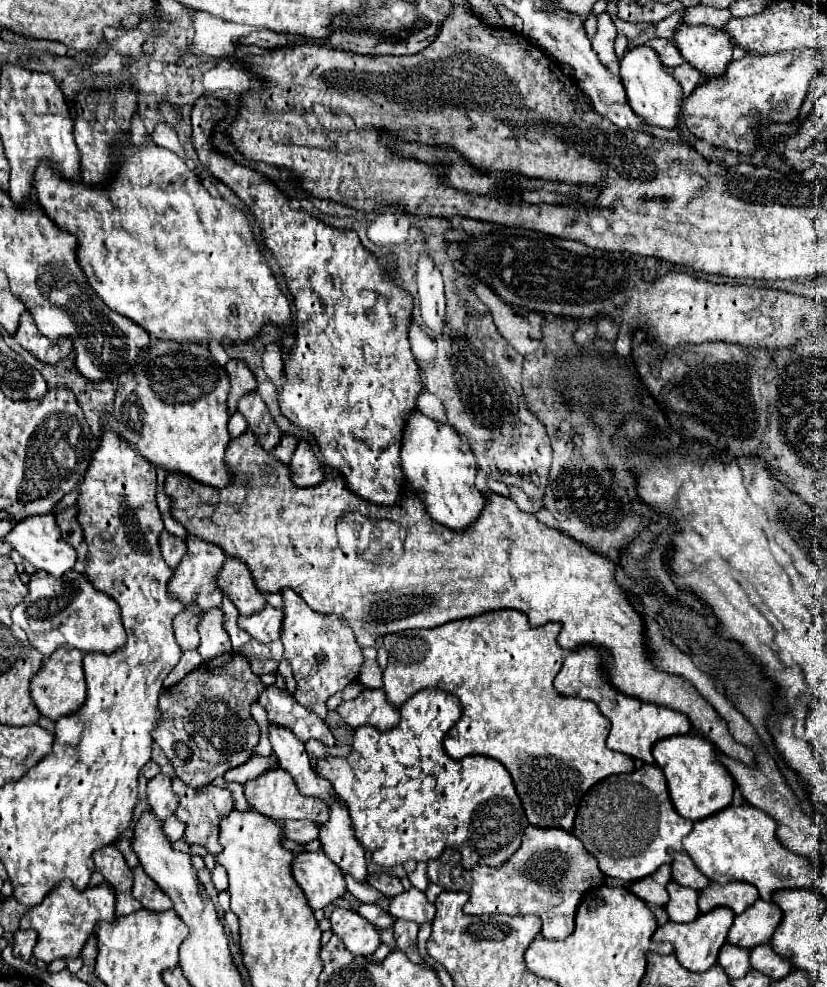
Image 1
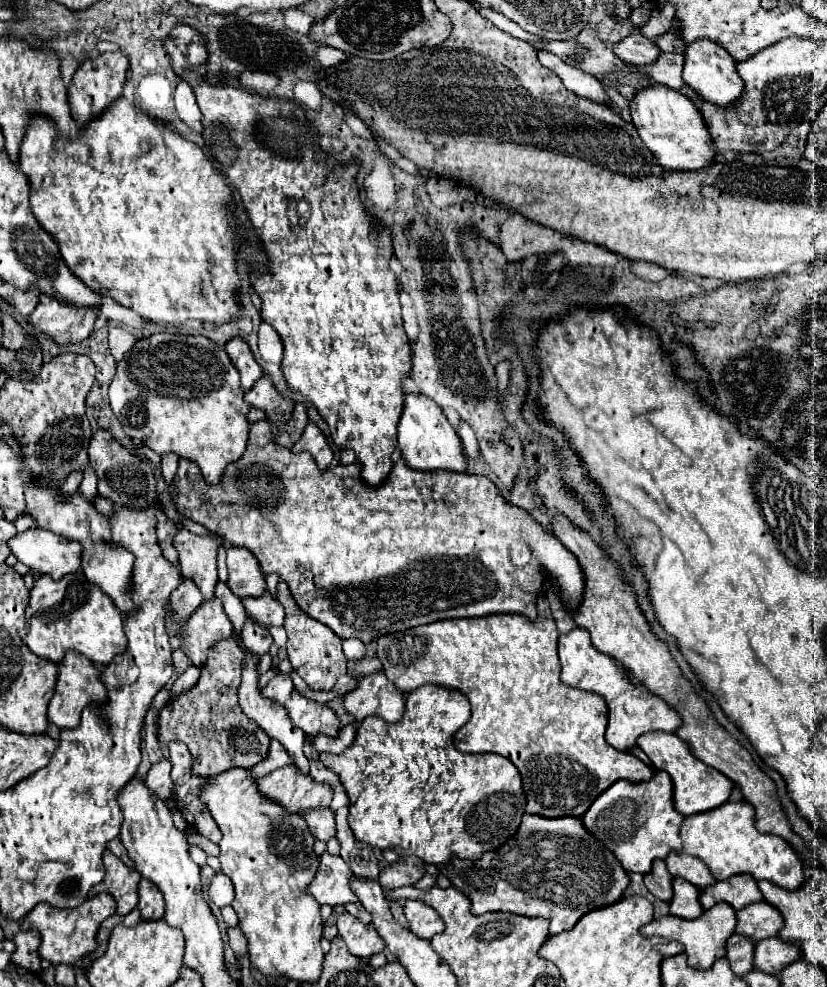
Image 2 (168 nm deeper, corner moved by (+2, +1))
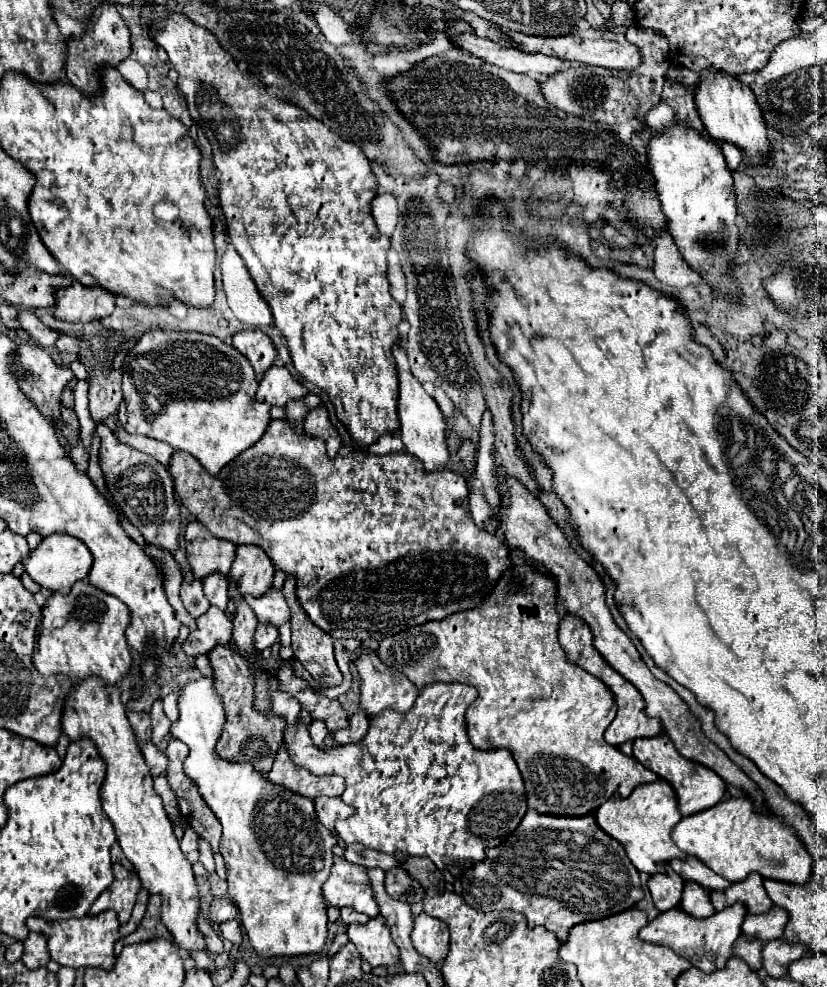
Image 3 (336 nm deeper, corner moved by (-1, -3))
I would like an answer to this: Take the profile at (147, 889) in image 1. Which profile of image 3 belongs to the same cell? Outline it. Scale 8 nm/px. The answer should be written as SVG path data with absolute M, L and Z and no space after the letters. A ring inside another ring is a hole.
M152 894L150 900L148 900L148 910L140 922L140 926L136 928L136 932L132 932L130 936L122 938L120 942L120 948L126 946L126 944L134 944L134 942L144 942L144 940L152 940L152 938L172 938L170 932L166 930L166 926L162 924L160 920L160 906L162 906L162 900L158 894Z

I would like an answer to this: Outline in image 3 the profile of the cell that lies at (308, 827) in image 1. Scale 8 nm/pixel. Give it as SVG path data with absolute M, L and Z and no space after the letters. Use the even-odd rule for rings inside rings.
M316 798L316 816L324 828L334 832L334 822L344 820L352 814L352 806L344 804L342 798Z

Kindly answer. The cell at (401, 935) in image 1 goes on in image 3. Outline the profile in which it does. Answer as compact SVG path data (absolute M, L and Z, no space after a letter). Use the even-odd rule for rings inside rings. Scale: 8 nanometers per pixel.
M392 868L386 872L386 892L394 898L394 900L402 900L402 902L416 902L418 894L424 894L424 888L412 878L408 876L402 868Z

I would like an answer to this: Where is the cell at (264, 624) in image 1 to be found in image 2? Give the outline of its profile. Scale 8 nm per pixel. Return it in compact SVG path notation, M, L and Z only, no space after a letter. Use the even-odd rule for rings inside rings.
M265 590L261 596L257 596L257 598L245 598L241 602L243 602L245 610L257 618L259 624L263 624L263 626L267 626L267 624L281 626L283 624L283 616L285 616L283 614L283 608L271 596L271 592Z

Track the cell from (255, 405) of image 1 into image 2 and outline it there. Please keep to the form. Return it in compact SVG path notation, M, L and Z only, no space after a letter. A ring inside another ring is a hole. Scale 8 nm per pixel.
M267 374L261 376L249 392L245 392L245 402L265 410L267 412L267 420L273 424L273 430L277 430L281 420L289 420L289 412L295 406L293 400L283 398L277 392L275 384L271 382L271 378Z

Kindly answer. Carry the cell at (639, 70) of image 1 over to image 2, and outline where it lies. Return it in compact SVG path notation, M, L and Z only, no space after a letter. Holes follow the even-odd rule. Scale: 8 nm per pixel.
M649 86L641 90L635 100L631 100L631 118L643 144L655 156L655 162L661 168L669 172L689 172L715 164L717 150L713 146L709 128L695 104L681 92L665 86Z

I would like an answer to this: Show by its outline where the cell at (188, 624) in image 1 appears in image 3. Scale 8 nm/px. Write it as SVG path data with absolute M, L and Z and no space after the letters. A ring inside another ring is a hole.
M190 572L184 576L182 580L182 590L180 590L180 598L186 606L186 610L192 614L192 616L200 616L208 610L210 602L206 600L204 592L202 592L202 584L200 580L196 580Z

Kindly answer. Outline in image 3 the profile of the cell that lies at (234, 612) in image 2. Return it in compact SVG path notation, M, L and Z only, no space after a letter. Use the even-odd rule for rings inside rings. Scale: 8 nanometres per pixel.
M212 574L208 576L208 580L204 580L204 594L210 600L210 604L220 606L222 610L226 610L228 604L228 580L220 574Z

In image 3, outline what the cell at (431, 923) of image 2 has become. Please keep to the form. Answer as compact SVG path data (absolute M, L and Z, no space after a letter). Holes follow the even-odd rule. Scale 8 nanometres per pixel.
M424 912L414 918L414 930L410 938L414 948L432 962L442 962L448 954L448 934L444 932L444 922Z

